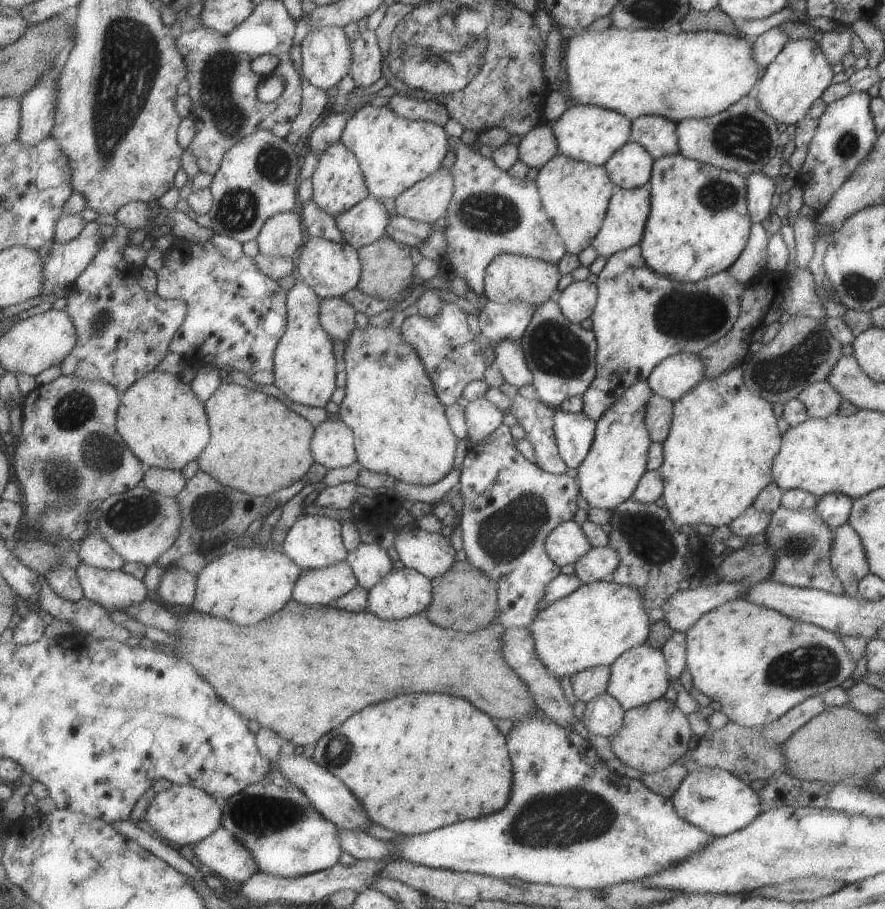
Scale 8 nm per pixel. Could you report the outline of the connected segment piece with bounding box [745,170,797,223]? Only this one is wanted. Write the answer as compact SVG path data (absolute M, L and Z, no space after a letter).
M761 170L746 177L746 207L753 223L760 223L767 215L771 214L771 196L788 191L792 186L797 184L796 177L793 175L786 176L784 180L780 176L769 178Z

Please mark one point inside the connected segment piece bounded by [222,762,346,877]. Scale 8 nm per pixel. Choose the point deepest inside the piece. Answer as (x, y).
(289, 837)

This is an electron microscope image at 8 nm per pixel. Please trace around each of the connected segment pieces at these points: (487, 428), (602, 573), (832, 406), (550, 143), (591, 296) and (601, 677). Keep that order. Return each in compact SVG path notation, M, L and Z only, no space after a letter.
M486 396L470 401L465 410L469 427L469 445L483 442L483 438L491 437L501 425L505 424L506 414Z
M609 546L592 547L575 564L575 574L584 582L603 581L618 565L618 554Z
M817 381L803 388L796 399L804 404L809 417L822 419L836 412L842 396L839 396L828 382Z
M552 124L535 127L521 139L518 149L520 160L537 169L560 154Z
M585 279L572 282L565 288L558 298L558 303L570 321L580 323L590 318L596 298L596 283Z
M607 665L590 668L573 675L570 680L575 696L588 703L597 695L607 692L608 680L611 678L611 668Z

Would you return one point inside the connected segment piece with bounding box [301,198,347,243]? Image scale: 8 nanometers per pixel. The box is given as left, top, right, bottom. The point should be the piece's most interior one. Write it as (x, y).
(318, 223)

